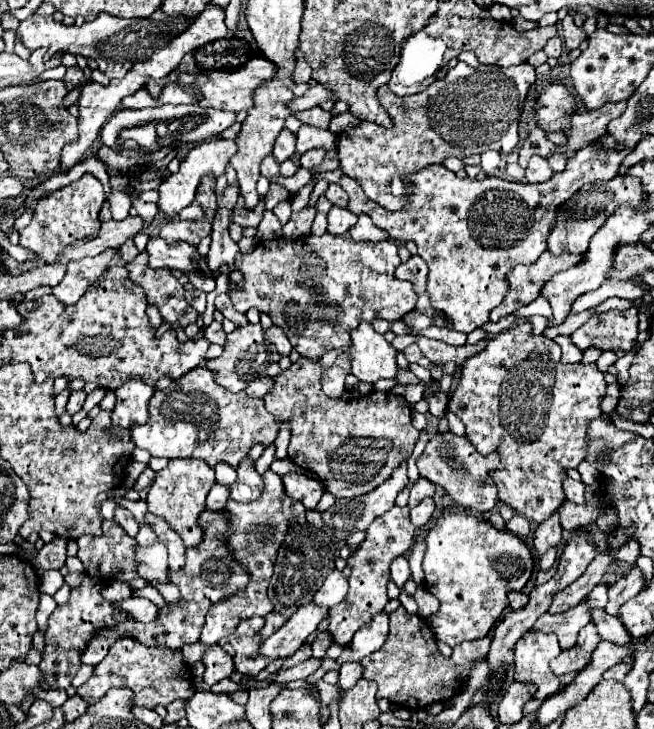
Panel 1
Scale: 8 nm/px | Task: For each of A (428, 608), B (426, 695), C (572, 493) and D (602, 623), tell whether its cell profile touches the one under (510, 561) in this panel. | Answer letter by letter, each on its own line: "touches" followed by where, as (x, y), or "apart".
A: touches (436, 598)
B: touches (471, 640)
C: apart
D: apart

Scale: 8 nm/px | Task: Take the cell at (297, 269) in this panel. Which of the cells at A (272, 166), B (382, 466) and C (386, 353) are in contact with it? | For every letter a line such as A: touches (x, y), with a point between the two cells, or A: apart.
A: apart
B: touches (321, 384)
C: touches (351, 342)

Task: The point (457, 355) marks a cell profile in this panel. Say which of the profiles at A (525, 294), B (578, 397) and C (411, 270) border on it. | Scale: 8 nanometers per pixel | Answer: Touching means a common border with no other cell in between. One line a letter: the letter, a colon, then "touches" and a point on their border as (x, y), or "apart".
A: apart
B: touches (476, 353)
C: apart

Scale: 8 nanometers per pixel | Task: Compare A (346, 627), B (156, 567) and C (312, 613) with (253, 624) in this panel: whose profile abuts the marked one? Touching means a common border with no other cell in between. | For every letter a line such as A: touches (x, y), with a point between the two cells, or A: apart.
A: apart
B: apart
C: touches (262, 654)

